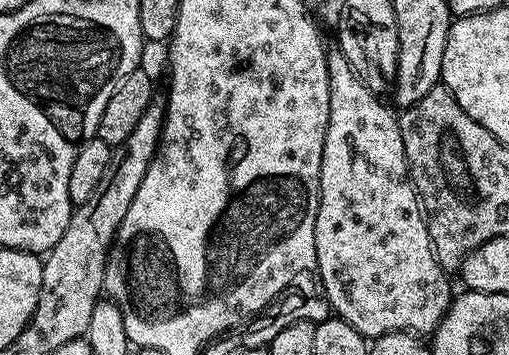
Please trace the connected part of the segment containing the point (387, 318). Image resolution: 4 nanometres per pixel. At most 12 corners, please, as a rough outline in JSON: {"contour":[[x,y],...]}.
{"contour":[[339,50],[315,218],[330,309],[432,334],[451,303],[398,113]]}

